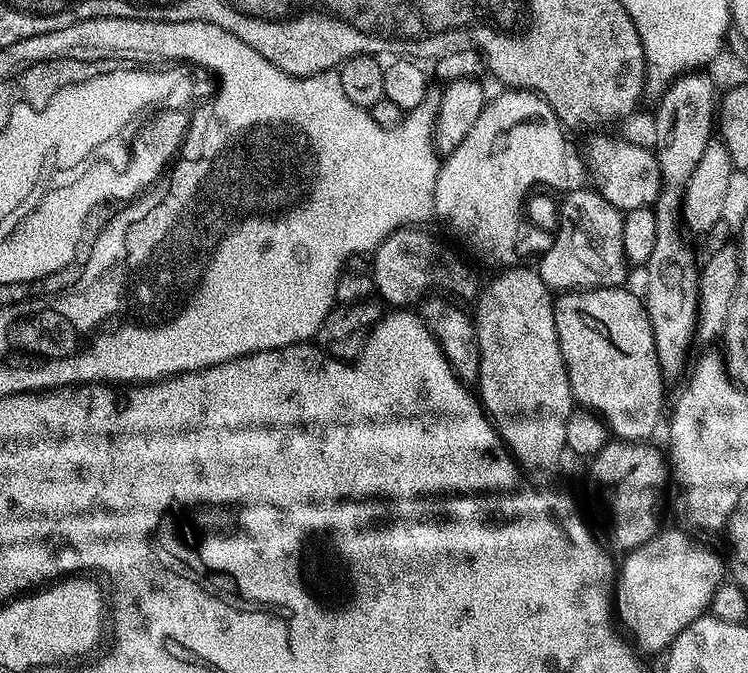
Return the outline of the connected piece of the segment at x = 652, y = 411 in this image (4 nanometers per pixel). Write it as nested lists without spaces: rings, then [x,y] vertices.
[[[597,286],[595,288],[582,288],[579,290],[568,290],[568,291],[565,291],[563,294],[557,295],[554,300],[554,326],[558,330],[558,346],[562,350],[562,358],[566,362],[566,374],[570,378],[570,390],[572,391],[573,401],[575,401],[575,403],[579,405],[581,409],[584,409],[590,412],[595,412],[596,415],[599,416],[600,419],[604,421],[604,424],[608,428],[609,433],[611,433],[611,435],[615,437],[617,441],[648,442],[653,439],[652,435],[655,434],[656,427],[658,427],[660,424],[660,415],[662,415],[663,412],[665,415],[665,412],[666,412],[666,404],[664,408],[664,384],[666,384],[666,382],[665,382],[664,377],[661,375],[660,367],[658,366],[658,354],[656,353],[656,347],[654,346],[654,334],[652,333],[652,323],[650,322],[650,318],[648,317],[648,309],[645,308],[643,299],[641,299],[641,297],[637,295],[637,293],[635,296],[634,293],[627,292],[626,289],[627,287],[624,287],[624,286],[617,286],[615,288],[605,288],[603,286]]]

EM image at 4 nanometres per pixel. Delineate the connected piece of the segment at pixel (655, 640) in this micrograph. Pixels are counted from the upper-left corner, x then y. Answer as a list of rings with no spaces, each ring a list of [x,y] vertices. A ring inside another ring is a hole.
[[[676,528],[660,532],[632,553],[629,551],[614,581],[615,619],[628,627],[627,635],[641,653],[663,653],[668,649],[690,622],[709,611],[712,595],[726,576],[721,557],[719,560],[710,549],[691,540],[687,531]]]

